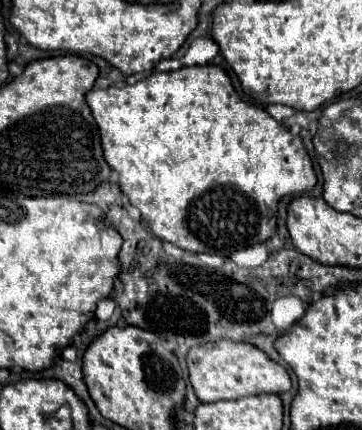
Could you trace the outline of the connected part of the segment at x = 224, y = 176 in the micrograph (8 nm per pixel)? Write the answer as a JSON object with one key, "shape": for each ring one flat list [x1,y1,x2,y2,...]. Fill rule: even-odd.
{"shape":[[215,64,183,66,175,72,155,72,155,74,147,76,145,80,139,80,137,84,125,84,121,88,111,86,107,90,91,90,87,94,87,104,93,112,99,132,101,132,101,146,103,146,105,160,115,172,119,172,119,184,121,184,123,194,129,198,129,202,133,206,137,206,141,210,141,218,151,224,151,230,155,232,155,236,179,246,181,250,207,252,207,254,217,254,217,256,229,258,233,252,237,252,241,248,267,242,267,238,271,238,275,234,279,200,283,196,309,192,317,184,313,162,311,162,301,138,293,136,289,132,289,128,279,124,271,114,267,114,265,108,243,102,231,84,231,78,227,76,227,72,221,66,215,66]]}

